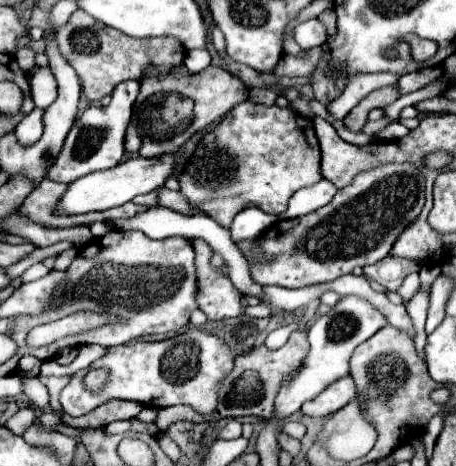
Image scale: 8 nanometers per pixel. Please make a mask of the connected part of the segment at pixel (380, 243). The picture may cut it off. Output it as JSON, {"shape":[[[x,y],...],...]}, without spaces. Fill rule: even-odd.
{"shape":[[[389,162],[389,164],[381,164],[377,168],[365,170],[365,172],[357,174],[349,186],[339,188],[337,194],[333,196],[333,200],[329,204],[325,204],[323,208],[313,210],[313,212],[293,218],[293,220],[281,220],[275,226],[271,226],[269,230],[265,230],[265,234],[257,236],[255,252],[267,254],[269,264],[257,262],[253,256],[249,256],[247,262],[249,262],[251,278],[253,278],[253,282],[257,282],[261,286],[303,288],[303,286],[311,286],[311,284],[331,282],[343,274],[353,272],[355,266],[375,264],[389,254],[395,238],[403,232],[403,228],[409,222],[413,222],[419,216],[423,204],[425,204],[425,182],[419,182],[419,168],[413,166],[411,162],[403,162],[403,164]]]}

